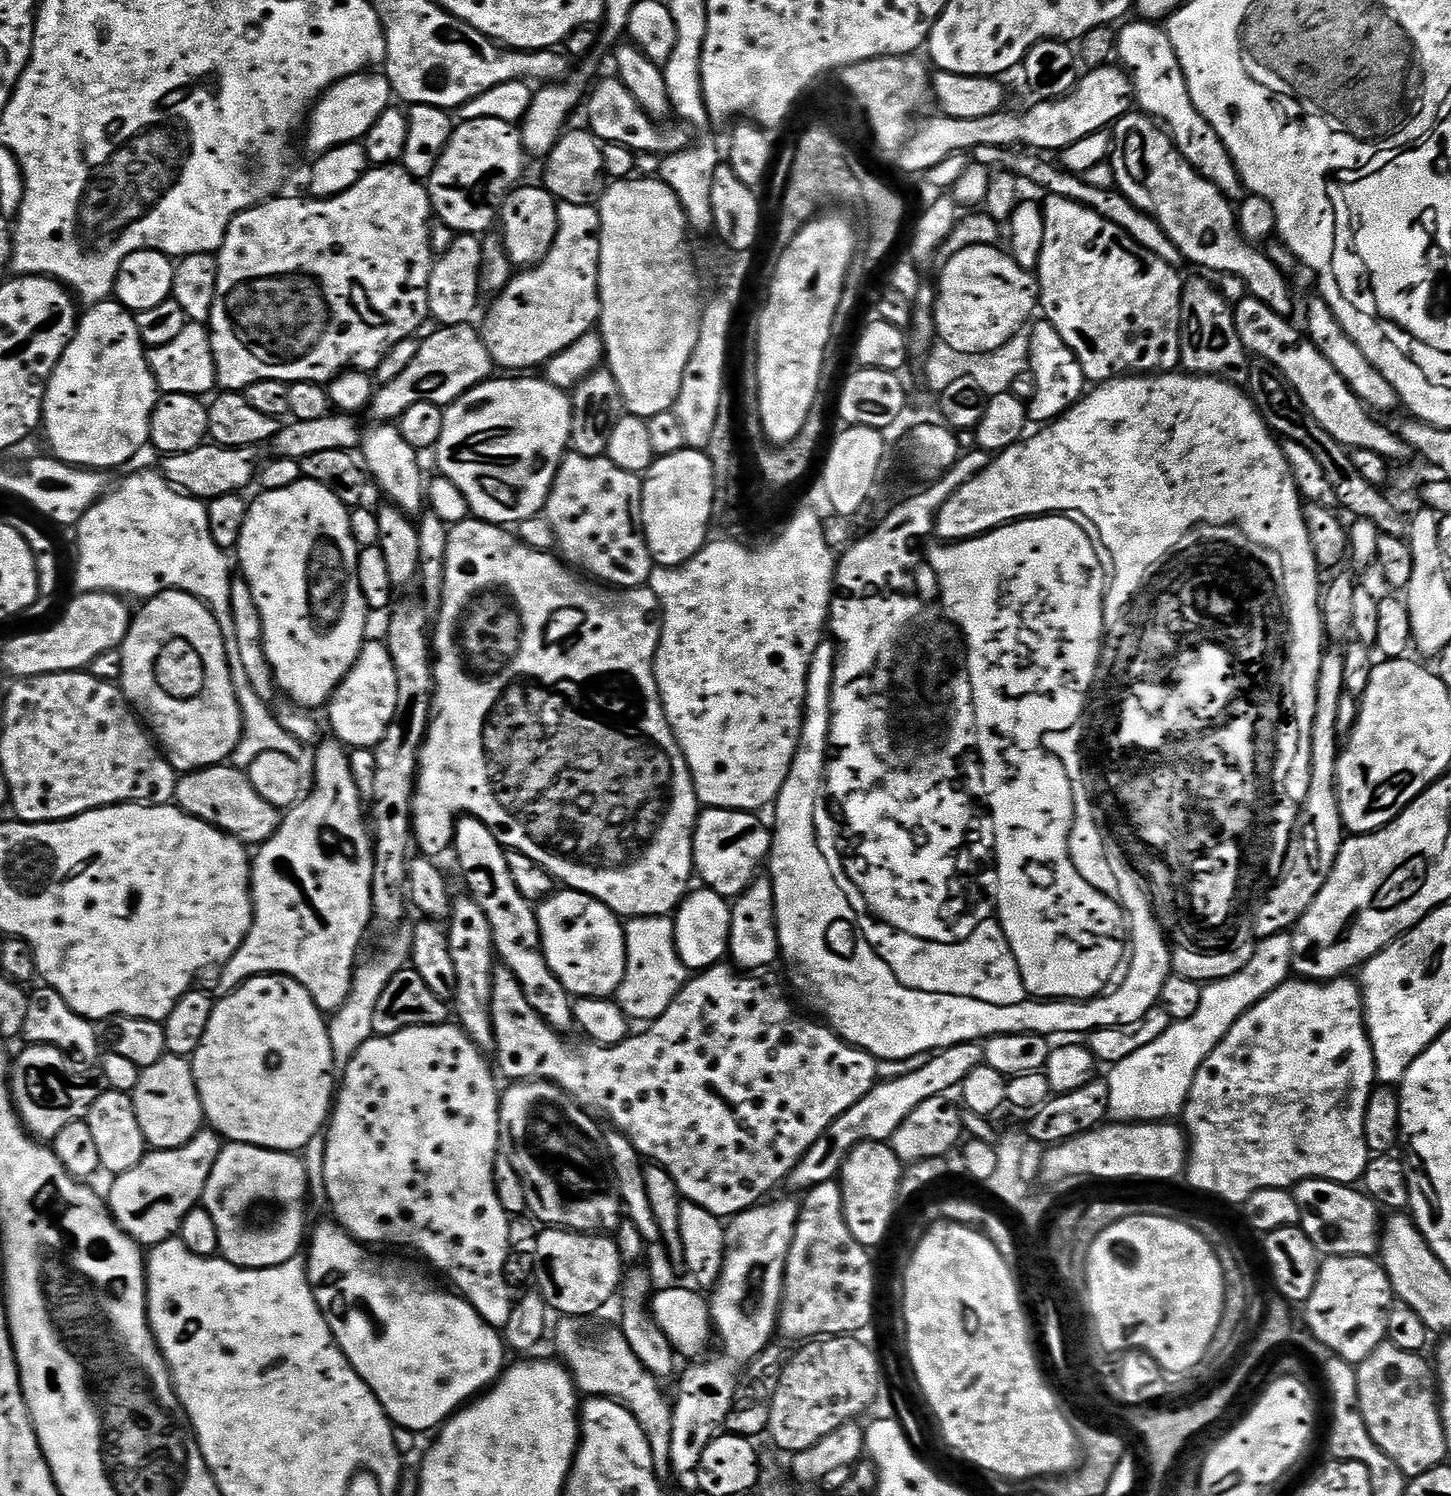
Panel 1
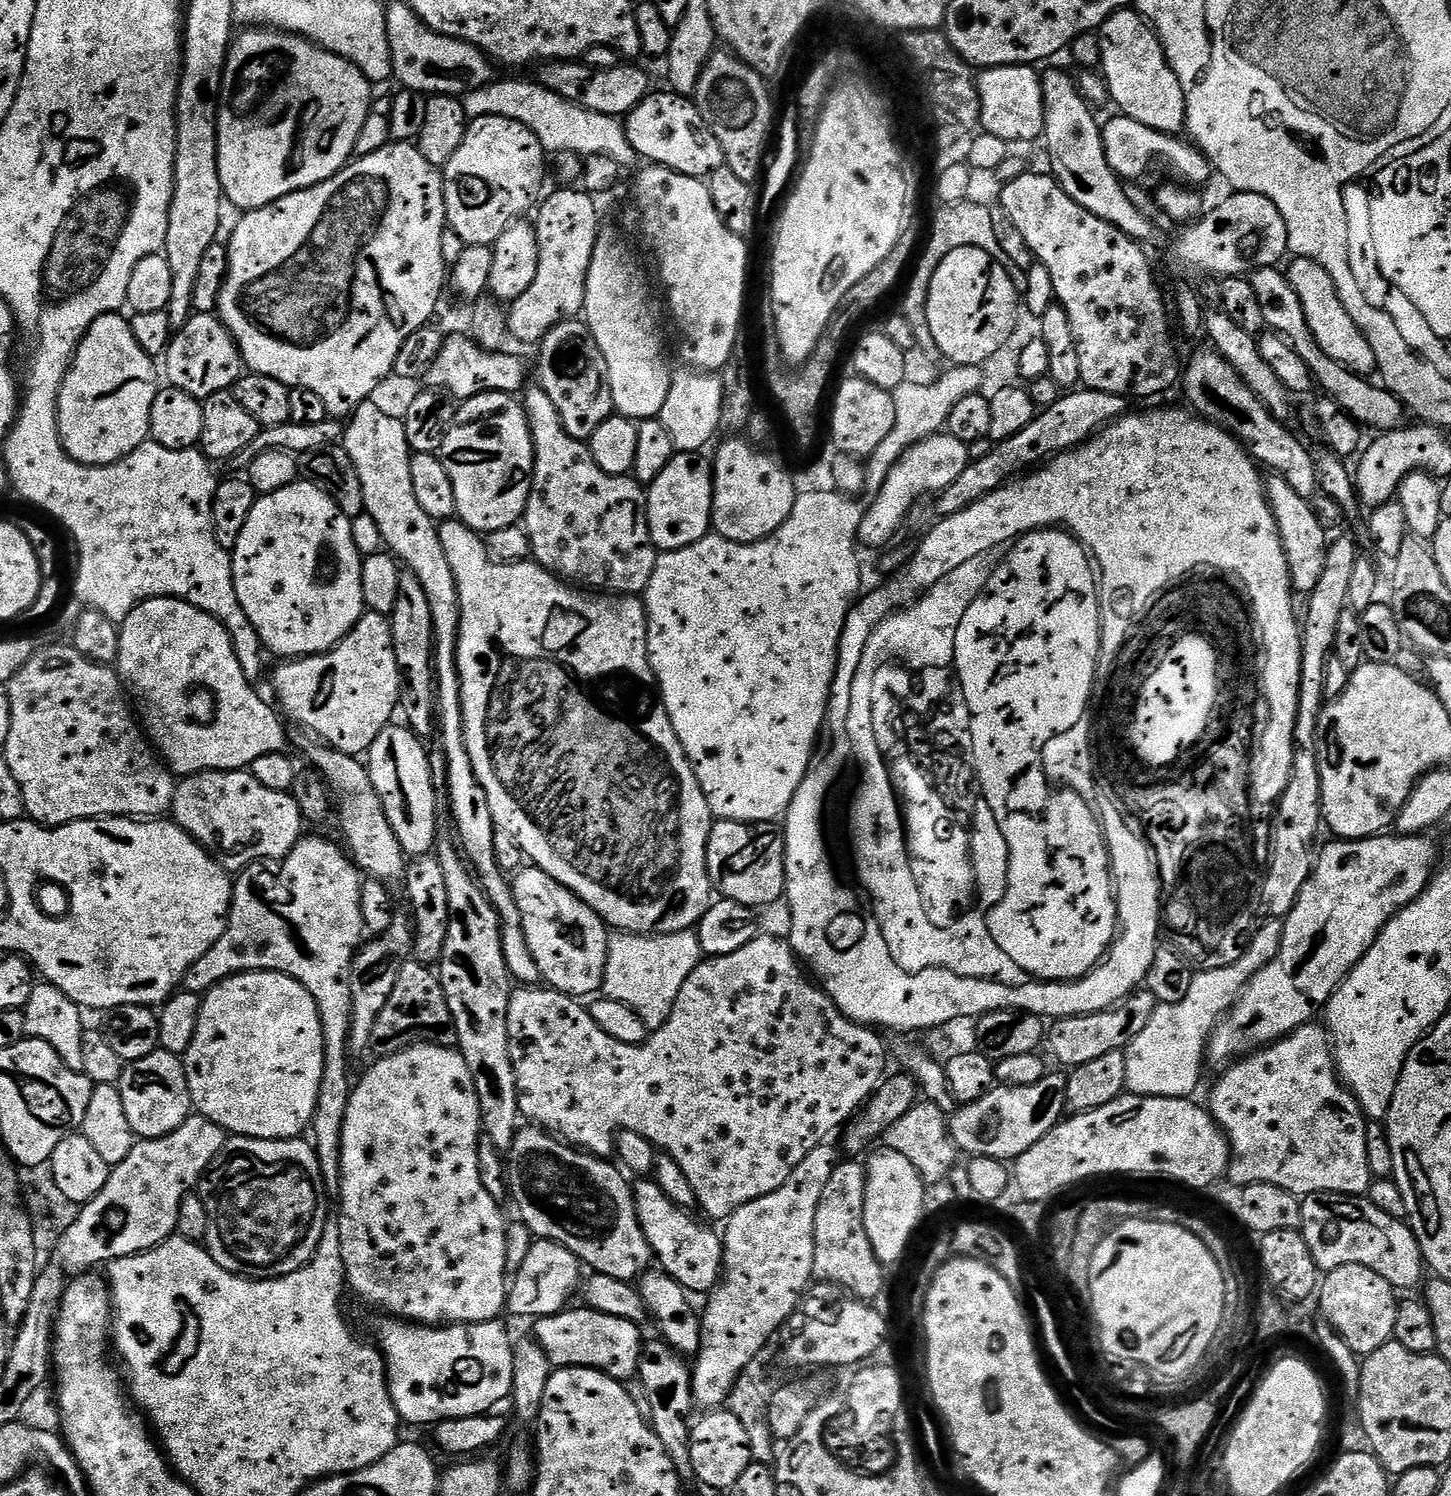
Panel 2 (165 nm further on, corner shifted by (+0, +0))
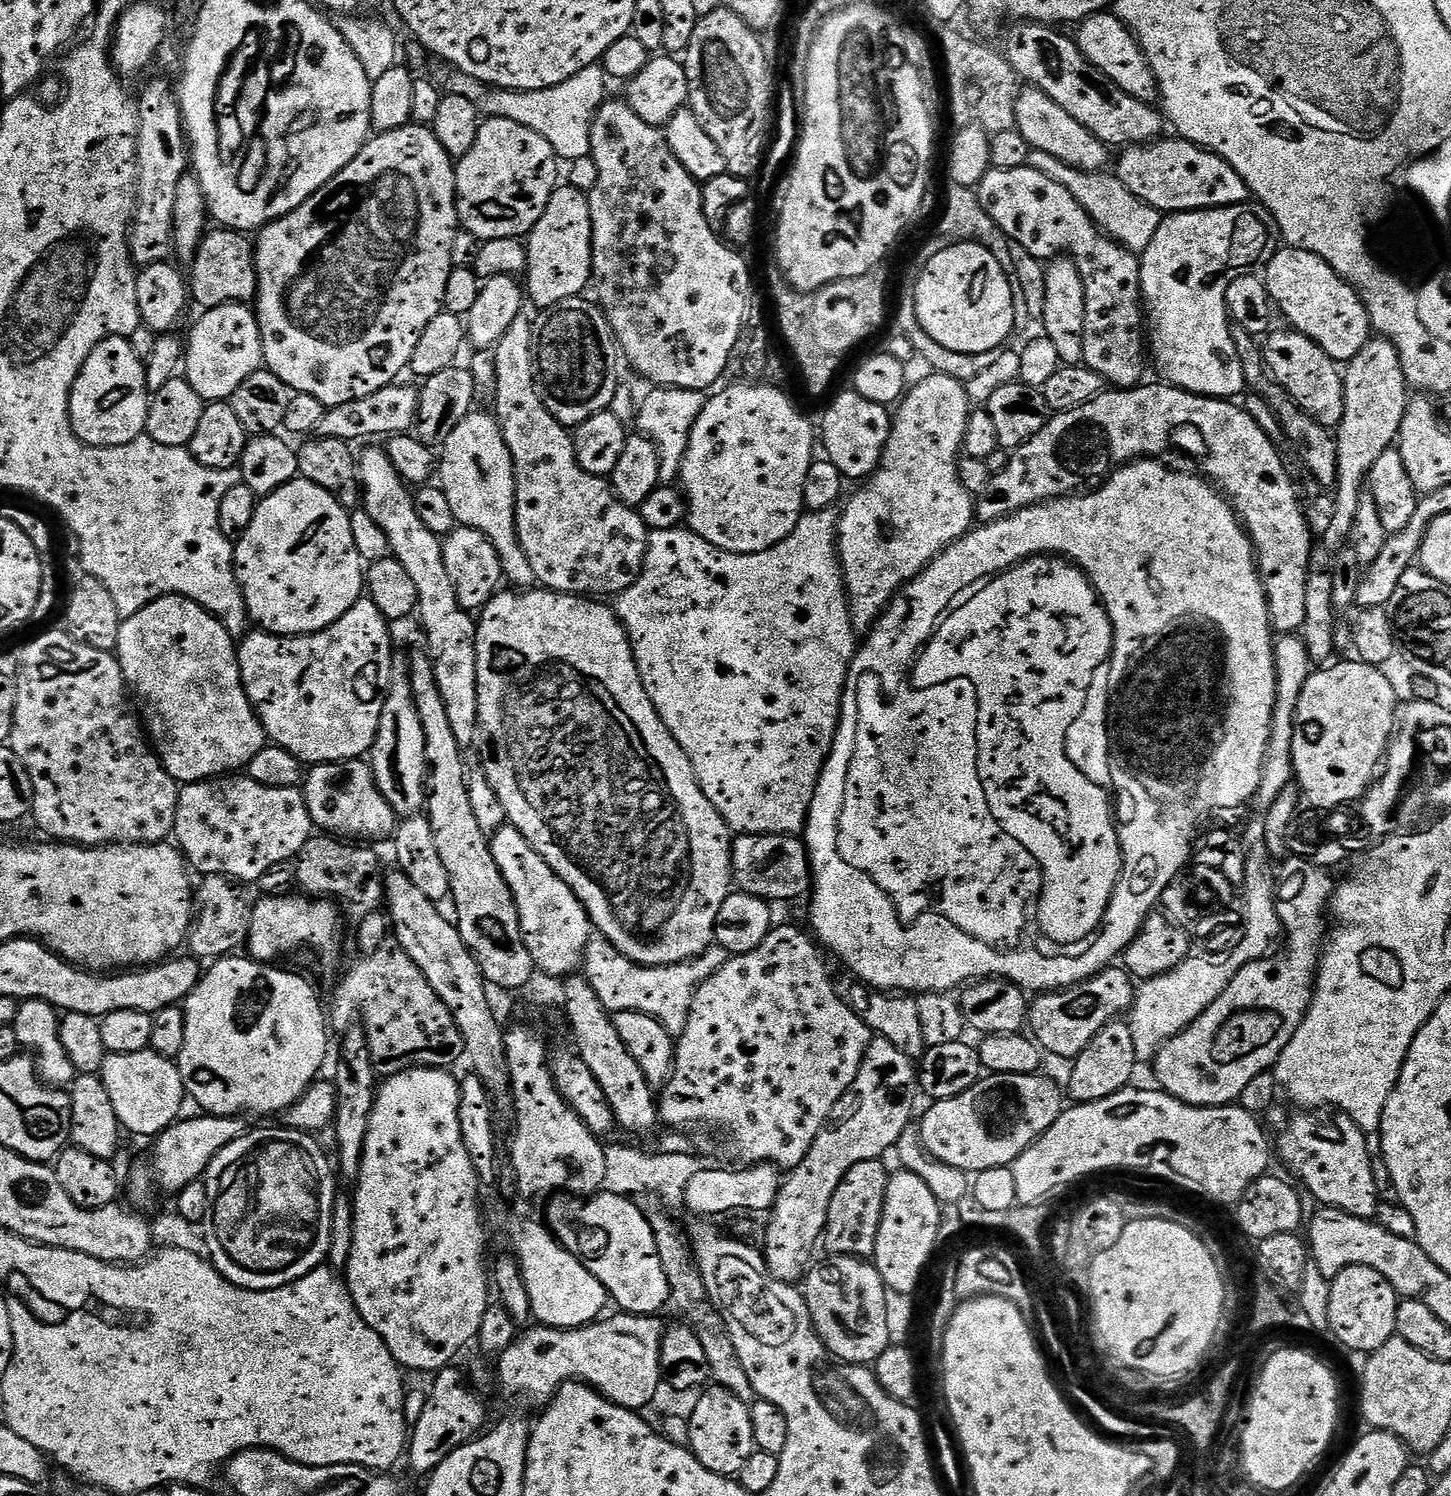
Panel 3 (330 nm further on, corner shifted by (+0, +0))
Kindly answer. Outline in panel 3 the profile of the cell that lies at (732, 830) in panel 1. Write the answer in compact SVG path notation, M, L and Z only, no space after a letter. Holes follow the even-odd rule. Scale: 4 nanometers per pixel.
M737 835L732 841L732 879L739 891L751 896L761 896L769 902L796 900L799 896L807 897L812 886L808 847L799 835Z

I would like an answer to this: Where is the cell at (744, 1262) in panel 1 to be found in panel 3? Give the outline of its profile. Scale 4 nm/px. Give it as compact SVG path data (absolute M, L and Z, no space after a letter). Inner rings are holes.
M873 1039L858 1070L858 1078L854 1078L850 1090L846 1090L834 1110L830 1110L830 1119L825 1122L818 1138L814 1138L810 1154L787 1173L776 1201L767 1213L762 1251L774 1276L796 1282L805 1275L812 1247L821 1243L834 1190L838 1190L850 1166L858 1166L863 1160L887 1157L887 1152L895 1149L902 1134L913 1123L912 1103L916 1096L918 1068L914 1061L902 1054L894 1042Z

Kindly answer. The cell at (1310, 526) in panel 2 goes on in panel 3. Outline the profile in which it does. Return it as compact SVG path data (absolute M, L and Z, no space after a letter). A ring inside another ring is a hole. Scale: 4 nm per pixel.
M1167 382L1159 383L1145 383L1143 386L1123 390L1105 390L1074 410L1055 413L1045 428L1038 430L1034 438L1030 438L1022 447L1011 453L1004 470L991 475L984 492L975 497L975 519L981 525L987 525L1001 516L1010 516L1014 512L1029 508L1031 504L1043 504L1046 500L1067 496L1070 492L1068 476L1077 476L1080 480L1094 479L1096 432L1100 432L1100 440L1104 443L1105 458L1113 460L1113 465L1116 466L1123 466L1137 458L1163 457L1163 452L1173 444L1174 447L1181 448L1190 459L1200 463L1199 471L1224 493L1228 503L1236 509L1236 515L1239 516L1244 531L1252 539L1273 629L1280 634L1299 633L1306 618L1306 578L1312 568L1314 555L1312 532L1308 529L1308 520L1304 517L1304 508L1300 505L1296 484L1292 481L1275 442L1264 433L1263 426L1246 409L1239 408L1231 399L1199 396L1181 388L1174 388Z

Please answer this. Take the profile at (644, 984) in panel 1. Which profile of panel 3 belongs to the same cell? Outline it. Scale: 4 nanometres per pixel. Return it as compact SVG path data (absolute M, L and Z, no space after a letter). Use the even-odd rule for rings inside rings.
M594 934L584 951L582 975L590 982L594 994L610 1014L614 1012L641 1012L654 1018L666 1031L678 1038L686 1030L694 994L706 978L726 966L730 954L721 944L713 943L700 956L666 966L646 966L626 958L605 936Z

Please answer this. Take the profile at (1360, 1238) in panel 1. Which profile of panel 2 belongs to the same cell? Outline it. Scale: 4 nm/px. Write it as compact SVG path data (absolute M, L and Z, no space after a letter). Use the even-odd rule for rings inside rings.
M1333 1192L1303 1197L1300 1209L1302 1210L1302 1222L1299 1231L1303 1232L1306 1246L1310 1246L1310 1254L1314 1254L1314 1262L1320 1268L1321 1273L1333 1272L1338 1266L1357 1264L1374 1270L1374 1274L1382 1274L1382 1278L1386 1278L1386 1282L1390 1282L1397 1290L1421 1287L1425 1279L1426 1261L1420 1244L1416 1241L1416 1235L1405 1221L1390 1218L1390 1214L1378 1210L1378 1206L1374 1206L1371 1200L1364 1196L1343 1196Z

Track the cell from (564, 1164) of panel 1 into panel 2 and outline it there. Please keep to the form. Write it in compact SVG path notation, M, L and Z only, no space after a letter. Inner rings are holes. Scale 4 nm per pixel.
M524 1126L517 1131L511 1150L506 1153L506 1179L511 1203L516 1203L533 1237L553 1240L566 1246L566 1250L579 1258L581 1265L588 1267L589 1264L591 1271L601 1276L632 1282L649 1271L654 1257L646 1242L646 1234L642 1234L642 1226L638 1222L632 1197L633 1185L611 1159L573 1148L553 1136L551 1131Z

